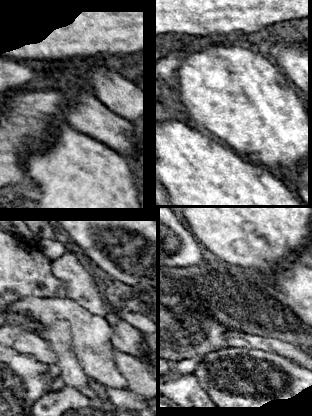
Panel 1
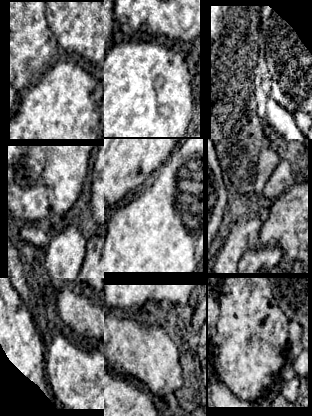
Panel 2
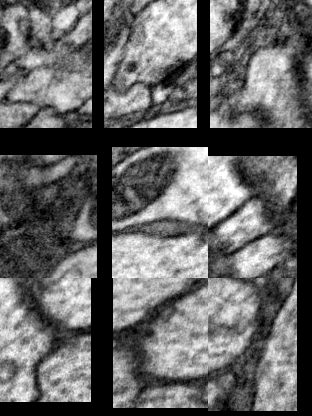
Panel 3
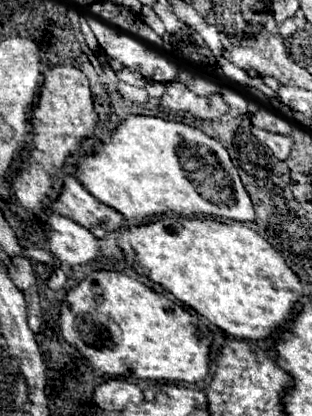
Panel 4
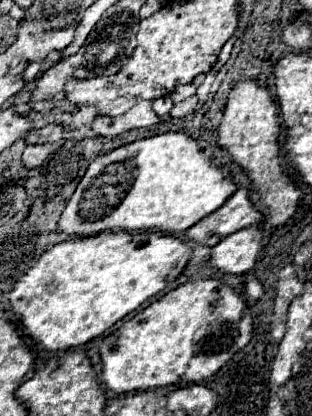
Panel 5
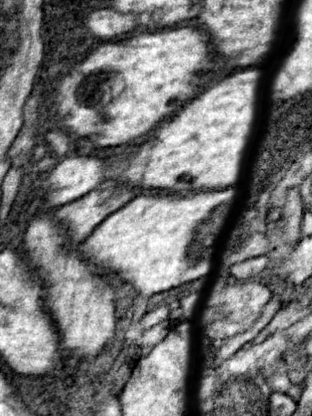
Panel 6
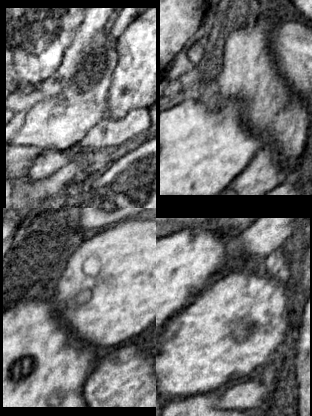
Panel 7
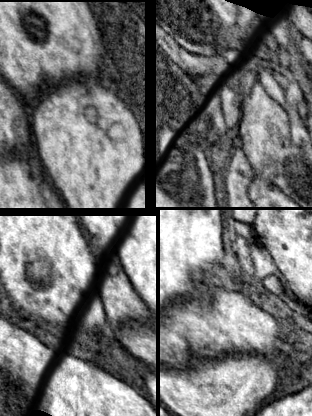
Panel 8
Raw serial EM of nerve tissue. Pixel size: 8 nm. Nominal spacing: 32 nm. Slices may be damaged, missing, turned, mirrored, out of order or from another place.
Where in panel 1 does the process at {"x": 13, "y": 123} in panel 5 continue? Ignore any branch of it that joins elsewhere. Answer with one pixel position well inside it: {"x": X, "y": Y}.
{"x": 186, "y": 389}

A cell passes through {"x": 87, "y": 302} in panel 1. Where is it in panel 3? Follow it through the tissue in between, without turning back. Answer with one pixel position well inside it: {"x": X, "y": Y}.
{"x": 110, "y": 104}

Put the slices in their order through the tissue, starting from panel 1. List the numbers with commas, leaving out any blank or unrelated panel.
1, 3, 7, 8, 2, 6, 4, 5

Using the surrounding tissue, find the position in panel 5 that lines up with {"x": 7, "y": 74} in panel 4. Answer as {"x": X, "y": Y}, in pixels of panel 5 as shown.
{"x": 311, "y": 88}

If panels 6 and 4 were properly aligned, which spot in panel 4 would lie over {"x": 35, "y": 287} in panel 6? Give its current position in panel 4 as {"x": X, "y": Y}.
{"x": 17, "y": 133}

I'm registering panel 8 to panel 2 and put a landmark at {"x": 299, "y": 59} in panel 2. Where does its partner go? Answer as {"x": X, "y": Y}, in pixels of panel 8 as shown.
{"x": 184, "y": 4}

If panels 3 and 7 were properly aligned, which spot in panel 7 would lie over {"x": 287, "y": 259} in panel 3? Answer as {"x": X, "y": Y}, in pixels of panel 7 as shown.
{"x": 304, "y": 225}

